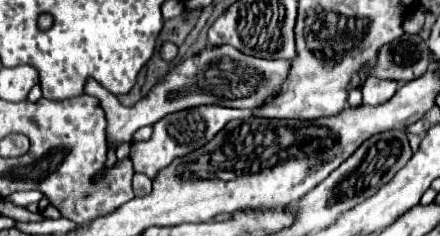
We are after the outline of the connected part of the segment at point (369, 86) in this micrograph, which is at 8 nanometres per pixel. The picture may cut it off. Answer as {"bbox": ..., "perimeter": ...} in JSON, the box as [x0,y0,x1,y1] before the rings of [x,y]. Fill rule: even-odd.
{"bbox":[363,77,399,105],"perimeter":[[[369,77],[363,83],[363,103],[367,103],[367,105],[381,105],[381,103],[389,101],[395,95],[397,87],[399,85],[395,81]]]}

